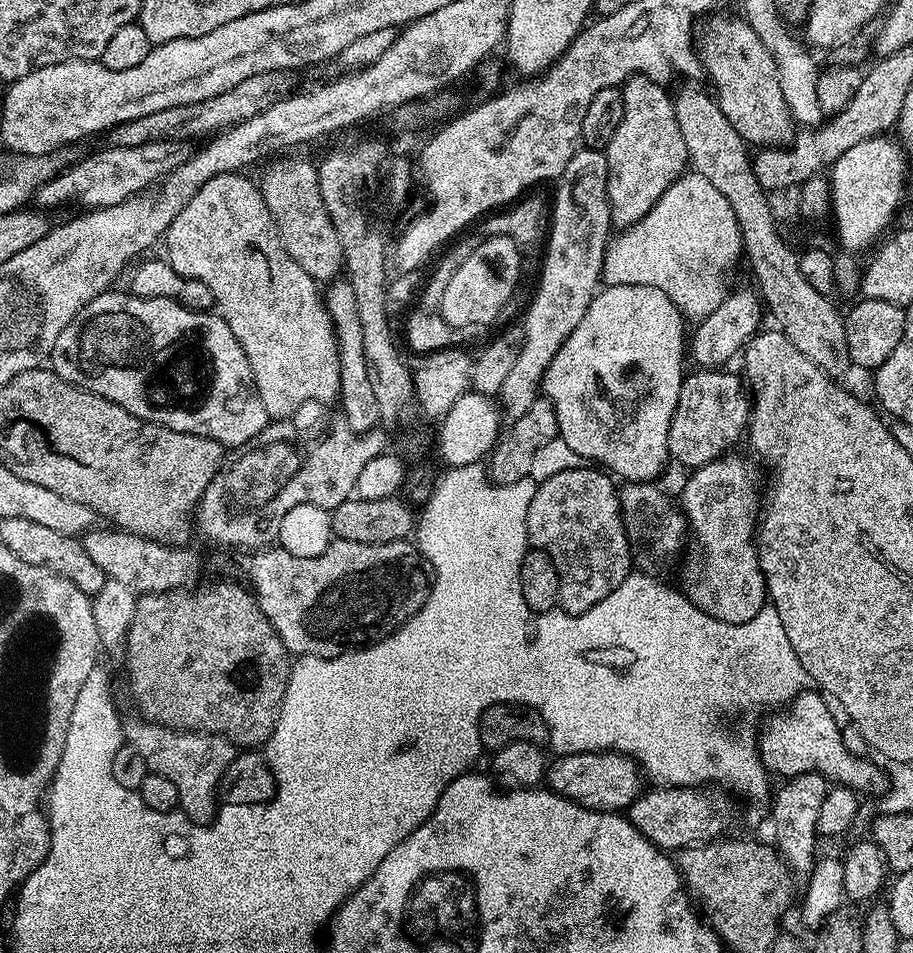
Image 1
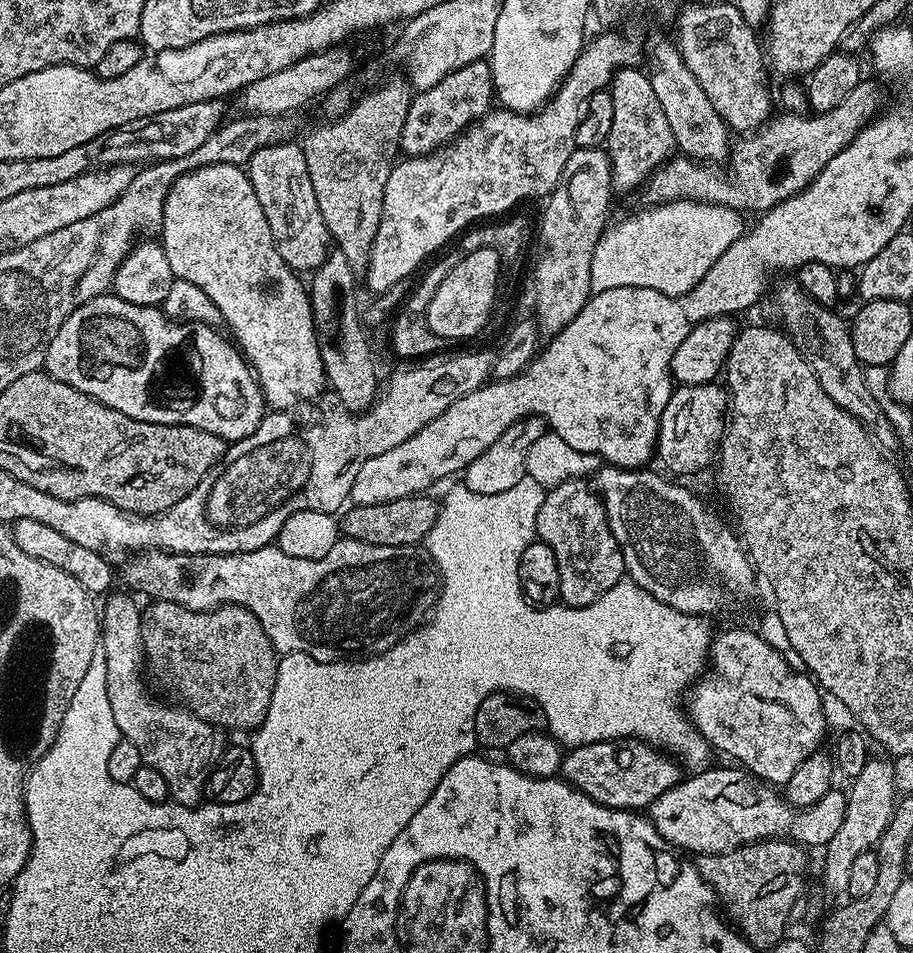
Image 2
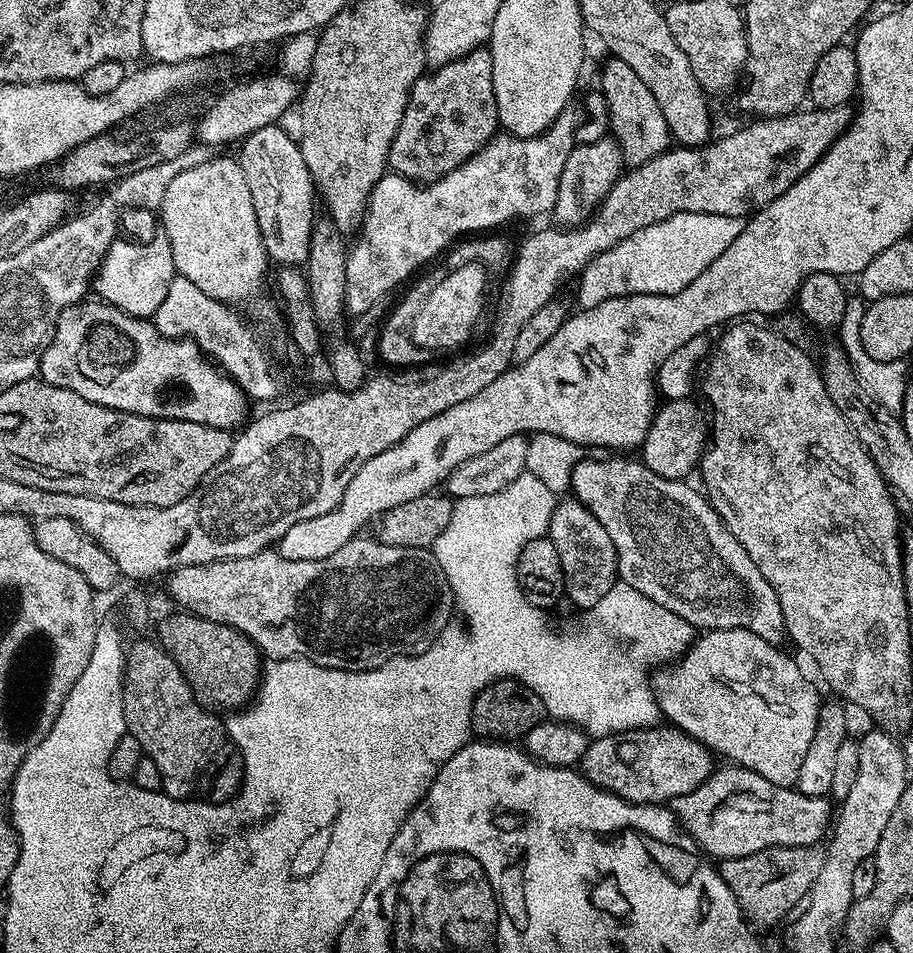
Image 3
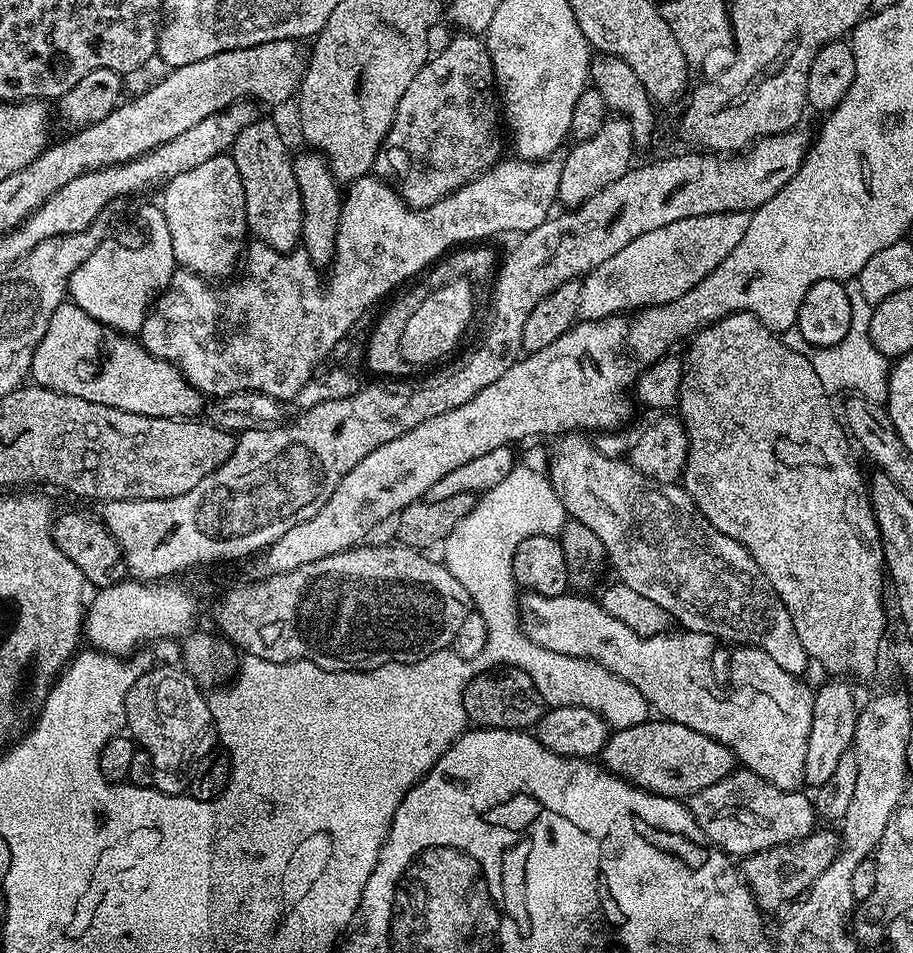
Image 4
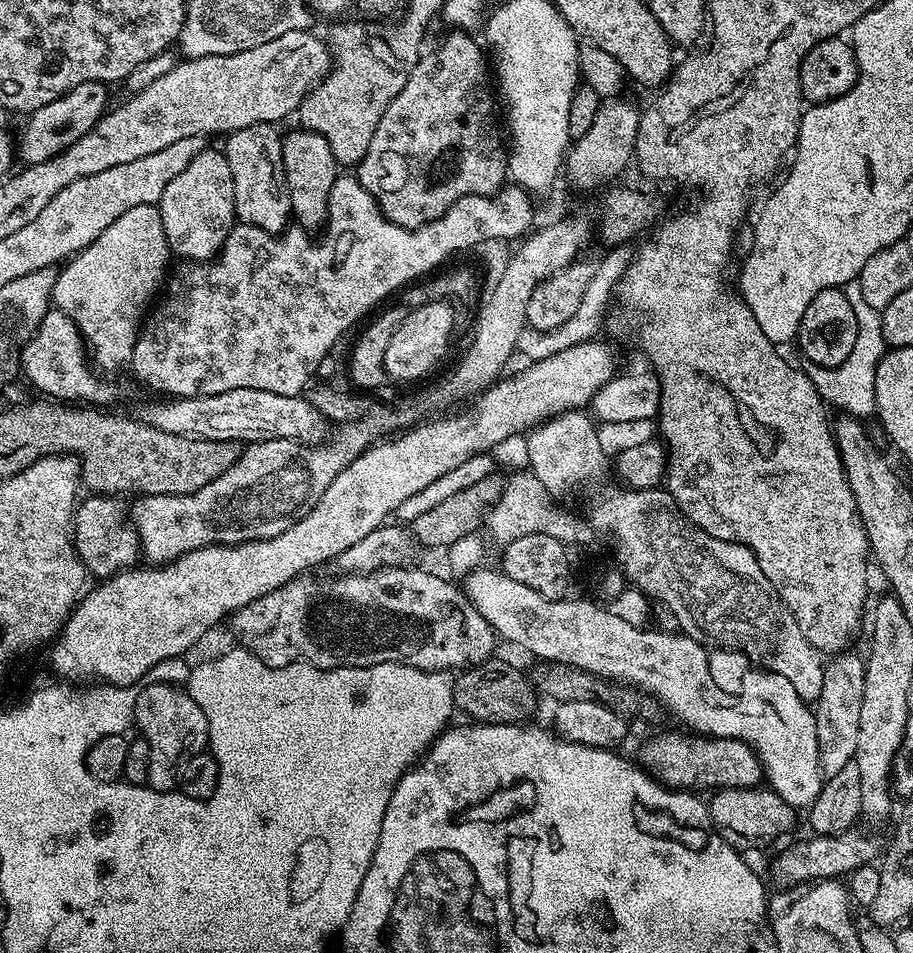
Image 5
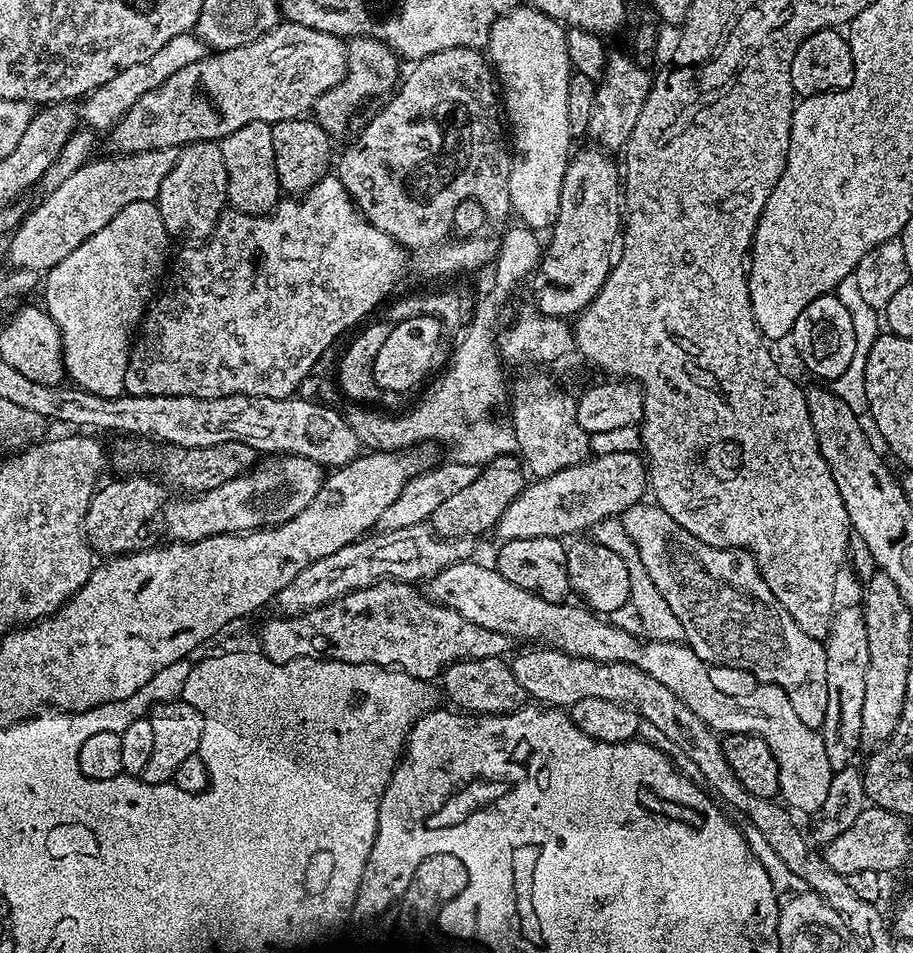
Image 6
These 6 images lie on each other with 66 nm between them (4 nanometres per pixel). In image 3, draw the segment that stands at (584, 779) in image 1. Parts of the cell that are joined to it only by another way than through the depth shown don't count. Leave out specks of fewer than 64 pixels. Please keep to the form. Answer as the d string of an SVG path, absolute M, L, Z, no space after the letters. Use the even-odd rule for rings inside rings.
M653 726L651 728L635 728L629 732L616 732L613 736L597 736L589 739L588 749L582 759L580 759L578 768L579 771L587 778L591 784L598 786L603 792L612 792L618 798L622 798L626 802L631 804L659 804L661 806L671 803L676 797L680 797L692 790L698 788L709 776L713 773L716 764L714 761L713 753L709 752L708 748L704 744L699 743L696 739L690 736L688 733L681 731L674 726Z

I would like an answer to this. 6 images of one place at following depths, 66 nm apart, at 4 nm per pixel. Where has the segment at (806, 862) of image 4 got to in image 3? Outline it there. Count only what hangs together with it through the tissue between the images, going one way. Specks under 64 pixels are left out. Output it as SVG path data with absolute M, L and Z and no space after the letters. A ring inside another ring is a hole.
M782 845L725 860L718 871L730 886L740 911L753 925L776 924L796 903L799 905L807 897L814 886L814 878L818 878L818 870L822 870L823 861L824 852L819 847Z

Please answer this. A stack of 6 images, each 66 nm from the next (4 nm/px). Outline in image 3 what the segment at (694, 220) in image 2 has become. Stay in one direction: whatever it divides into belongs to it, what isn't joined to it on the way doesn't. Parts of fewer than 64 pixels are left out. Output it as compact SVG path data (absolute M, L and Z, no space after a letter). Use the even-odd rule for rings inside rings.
M683 212L671 215L654 226L646 226L630 238L618 242L610 250L598 254L579 273L580 285L576 296L581 309L593 308L600 302L619 296L654 294L669 296L680 293L706 270L714 259L721 256L726 247L733 244L741 234L747 221L740 216L694 214Z

